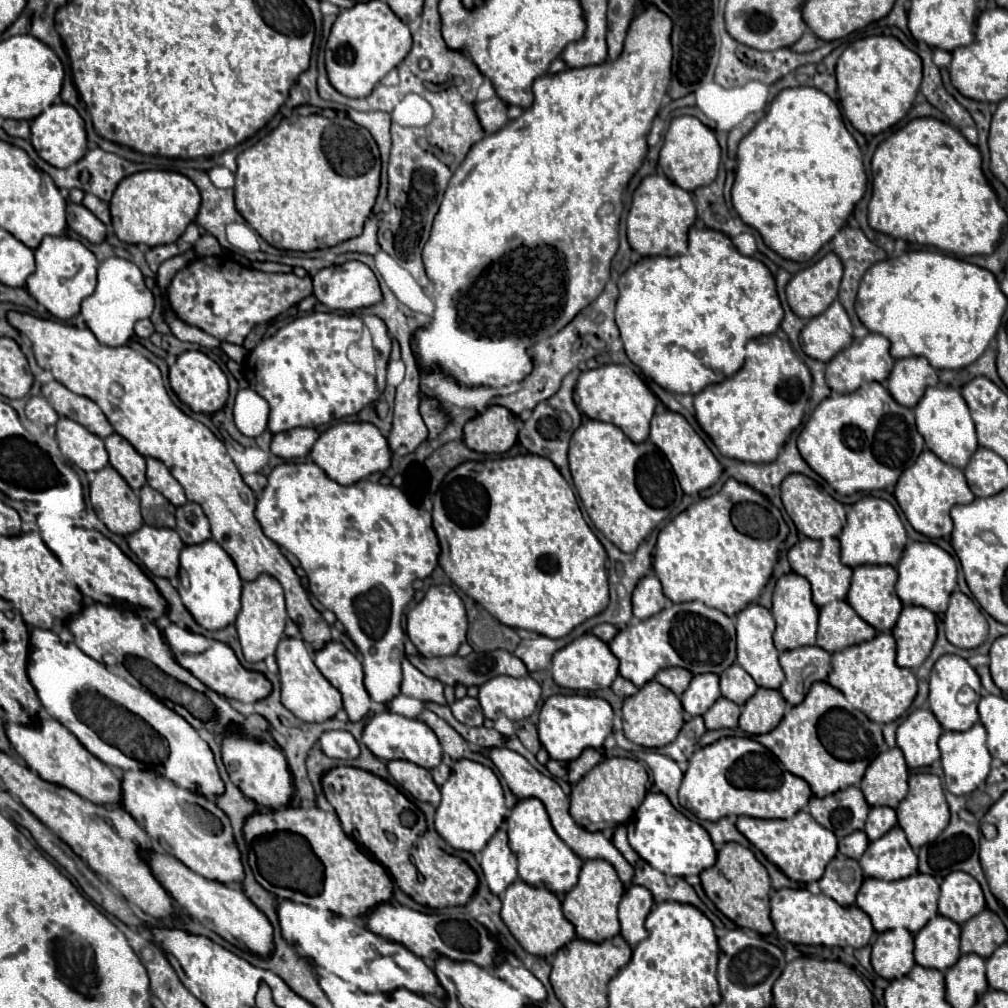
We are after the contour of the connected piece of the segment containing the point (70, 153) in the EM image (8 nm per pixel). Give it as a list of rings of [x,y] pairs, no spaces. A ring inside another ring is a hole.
[[[57,103],[45,109],[39,117],[31,121],[31,143],[35,151],[53,167],[69,167],[81,159],[87,151],[87,135],[85,135],[85,125],[75,107],[67,103]]]

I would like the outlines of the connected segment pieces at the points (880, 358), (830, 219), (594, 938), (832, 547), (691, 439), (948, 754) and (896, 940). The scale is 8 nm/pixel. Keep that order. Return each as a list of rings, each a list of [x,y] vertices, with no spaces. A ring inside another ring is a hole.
[[[869,333],[863,339],[855,339],[845,351],[837,353],[827,363],[827,383],[837,393],[851,393],[861,387],[863,381],[885,381],[893,369],[893,357],[889,355],[889,339],[877,333]]]
[[[795,87],[781,91],[763,121],[743,137],[737,151],[737,171],[733,183],[733,207],[749,227],[757,229],[763,243],[777,255],[791,261],[809,261],[835,233],[847,223],[847,217],[863,197],[867,175],[861,151],[847,131],[839,107],[829,95],[813,87]]]
[[[589,859],[583,863],[583,869],[579,873],[579,883],[563,899],[563,915],[567,921],[573,923],[577,937],[583,941],[599,943],[605,939],[613,939],[615,935],[619,935],[617,905],[623,893],[625,887],[619,881],[613,867],[603,859]]]
[[[801,537],[799,543],[789,549],[789,563],[791,563],[791,569],[797,575],[805,577],[811,583],[813,603],[817,607],[823,607],[823,605],[831,603],[833,599],[845,599],[849,585],[851,585],[853,571],[847,565],[841,565],[841,561],[839,561],[839,541],[837,539],[829,537],[829,539],[815,541],[815,539]]]
[[[665,411],[661,415],[655,415],[653,421],[651,421],[651,437],[649,439],[669,459],[669,463],[671,463],[671,467],[673,467],[673,471],[677,475],[677,481],[679,481],[679,485],[681,485],[681,489],[683,489],[685,495],[699,493],[699,491],[711,487],[719,479],[719,475],[723,471],[721,465],[719,465],[719,461],[709,451],[709,447],[705,445],[705,441],[693,431],[693,427],[679,413]]]
[[[975,723],[969,731],[945,731],[939,737],[939,749],[941,749],[941,765],[945,771],[945,785],[953,795],[967,795],[975,791],[991,769],[991,753],[987,749],[987,731],[981,723]]]
[[[891,929],[877,937],[871,953],[871,965],[883,979],[901,979],[915,965],[913,935],[903,929]]]

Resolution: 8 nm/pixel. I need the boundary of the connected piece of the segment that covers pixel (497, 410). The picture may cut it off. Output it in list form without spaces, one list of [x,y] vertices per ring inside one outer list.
[[[489,407],[487,413],[465,423],[463,441],[477,453],[505,453],[517,441],[517,425],[505,407]]]

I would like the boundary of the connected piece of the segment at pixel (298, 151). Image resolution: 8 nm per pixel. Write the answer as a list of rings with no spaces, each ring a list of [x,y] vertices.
[[[321,115],[285,117],[275,131],[257,145],[237,155],[235,203],[241,217],[273,247],[289,251],[315,251],[335,247],[361,235],[379,189],[379,149],[371,133],[353,123],[347,115],[327,119]]]

